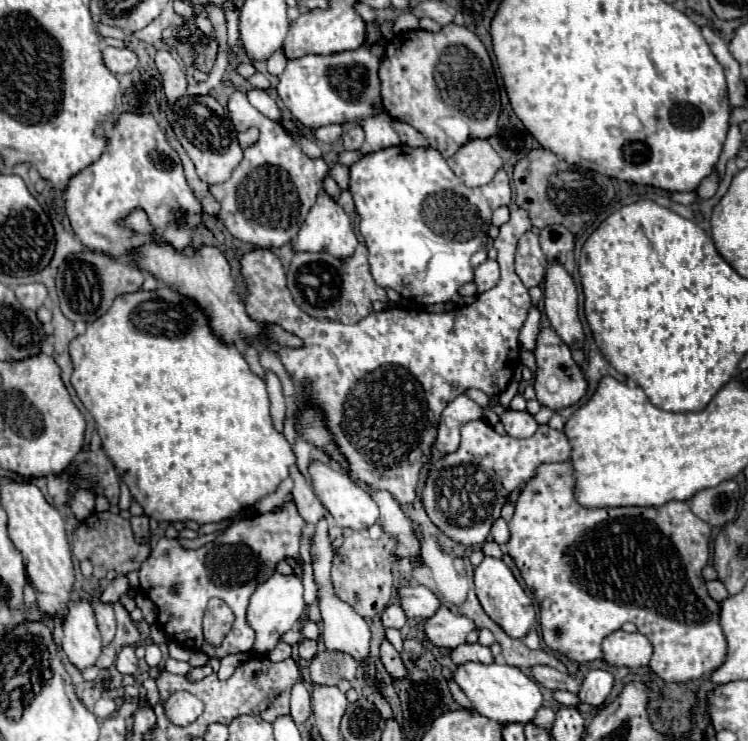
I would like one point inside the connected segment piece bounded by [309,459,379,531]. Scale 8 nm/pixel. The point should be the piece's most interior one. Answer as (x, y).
(350, 506)

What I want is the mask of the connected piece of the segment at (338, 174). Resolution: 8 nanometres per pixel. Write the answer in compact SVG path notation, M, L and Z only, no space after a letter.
M337 163L329 173L335 177L335 181L339 183L341 189L347 189L347 185L349 185L349 167L347 165Z

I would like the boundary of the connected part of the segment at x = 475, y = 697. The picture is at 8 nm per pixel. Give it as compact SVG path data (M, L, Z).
M465 663L459 665L453 673L455 683L463 689L463 693L469 697L473 707L485 715L487 719L493 719L501 725L505 723L529 723L537 715L537 711L543 707L543 695L539 691L539 685L521 669L511 665L477 665L477 663Z

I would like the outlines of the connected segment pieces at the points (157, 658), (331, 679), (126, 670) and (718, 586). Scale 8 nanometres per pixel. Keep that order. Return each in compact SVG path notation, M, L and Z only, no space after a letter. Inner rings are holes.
M151 643L151 645L147 645L147 653L145 653L145 661L147 661L147 665L149 667L157 667L159 663L161 663L161 649L155 645L155 643Z
M323 651L311 661L311 681L335 685L339 679L351 681L359 665L345 653Z
M131 645L127 647L121 647L119 655L117 655L117 671L123 673L123 675L135 675L137 671L137 657L135 657L135 649Z
M709 581L709 583L707 583L707 591L709 591L709 595L711 595L715 601L719 601L719 603L729 597L729 593L727 593L727 589L725 589L725 585L723 585L721 581Z

